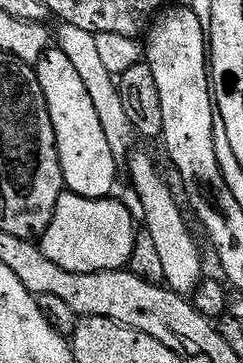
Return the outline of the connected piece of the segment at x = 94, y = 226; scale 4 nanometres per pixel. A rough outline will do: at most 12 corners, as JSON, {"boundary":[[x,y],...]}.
{"boundary":[[63,192],[41,238],[74,273],[130,266],[137,221]]}

